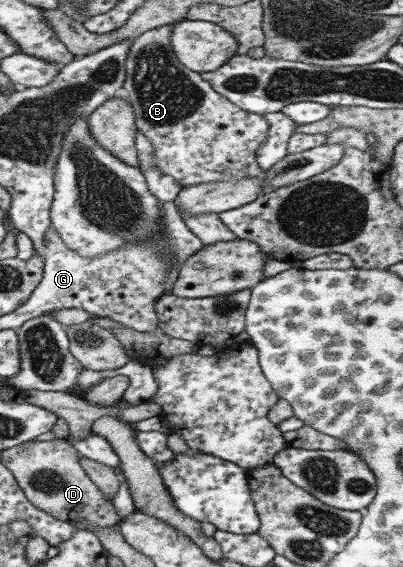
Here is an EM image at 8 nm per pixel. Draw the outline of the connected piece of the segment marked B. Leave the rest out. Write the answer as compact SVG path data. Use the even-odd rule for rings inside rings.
M179 22L158 26L132 40L125 63L123 87L128 90L137 130L152 143L155 165L182 187L204 186L218 181L236 183L240 179L260 175L263 171L256 160L256 153L268 138L269 122L264 115L241 110L229 102L204 81L200 74L178 61L170 40L171 30L176 23Z

